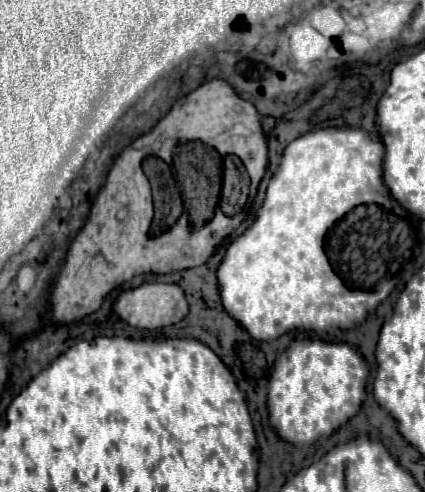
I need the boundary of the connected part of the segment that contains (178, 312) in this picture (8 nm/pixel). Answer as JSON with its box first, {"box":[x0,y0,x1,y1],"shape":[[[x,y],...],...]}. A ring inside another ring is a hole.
{"box":[114,283,188,329],"shape":[[[144,283],[136,289],[124,291],[118,297],[114,309],[132,327],[160,329],[160,327],[166,327],[166,325],[172,325],[172,323],[178,323],[180,319],[184,319],[188,315],[188,301],[186,301],[184,289],[174,283]]]}

